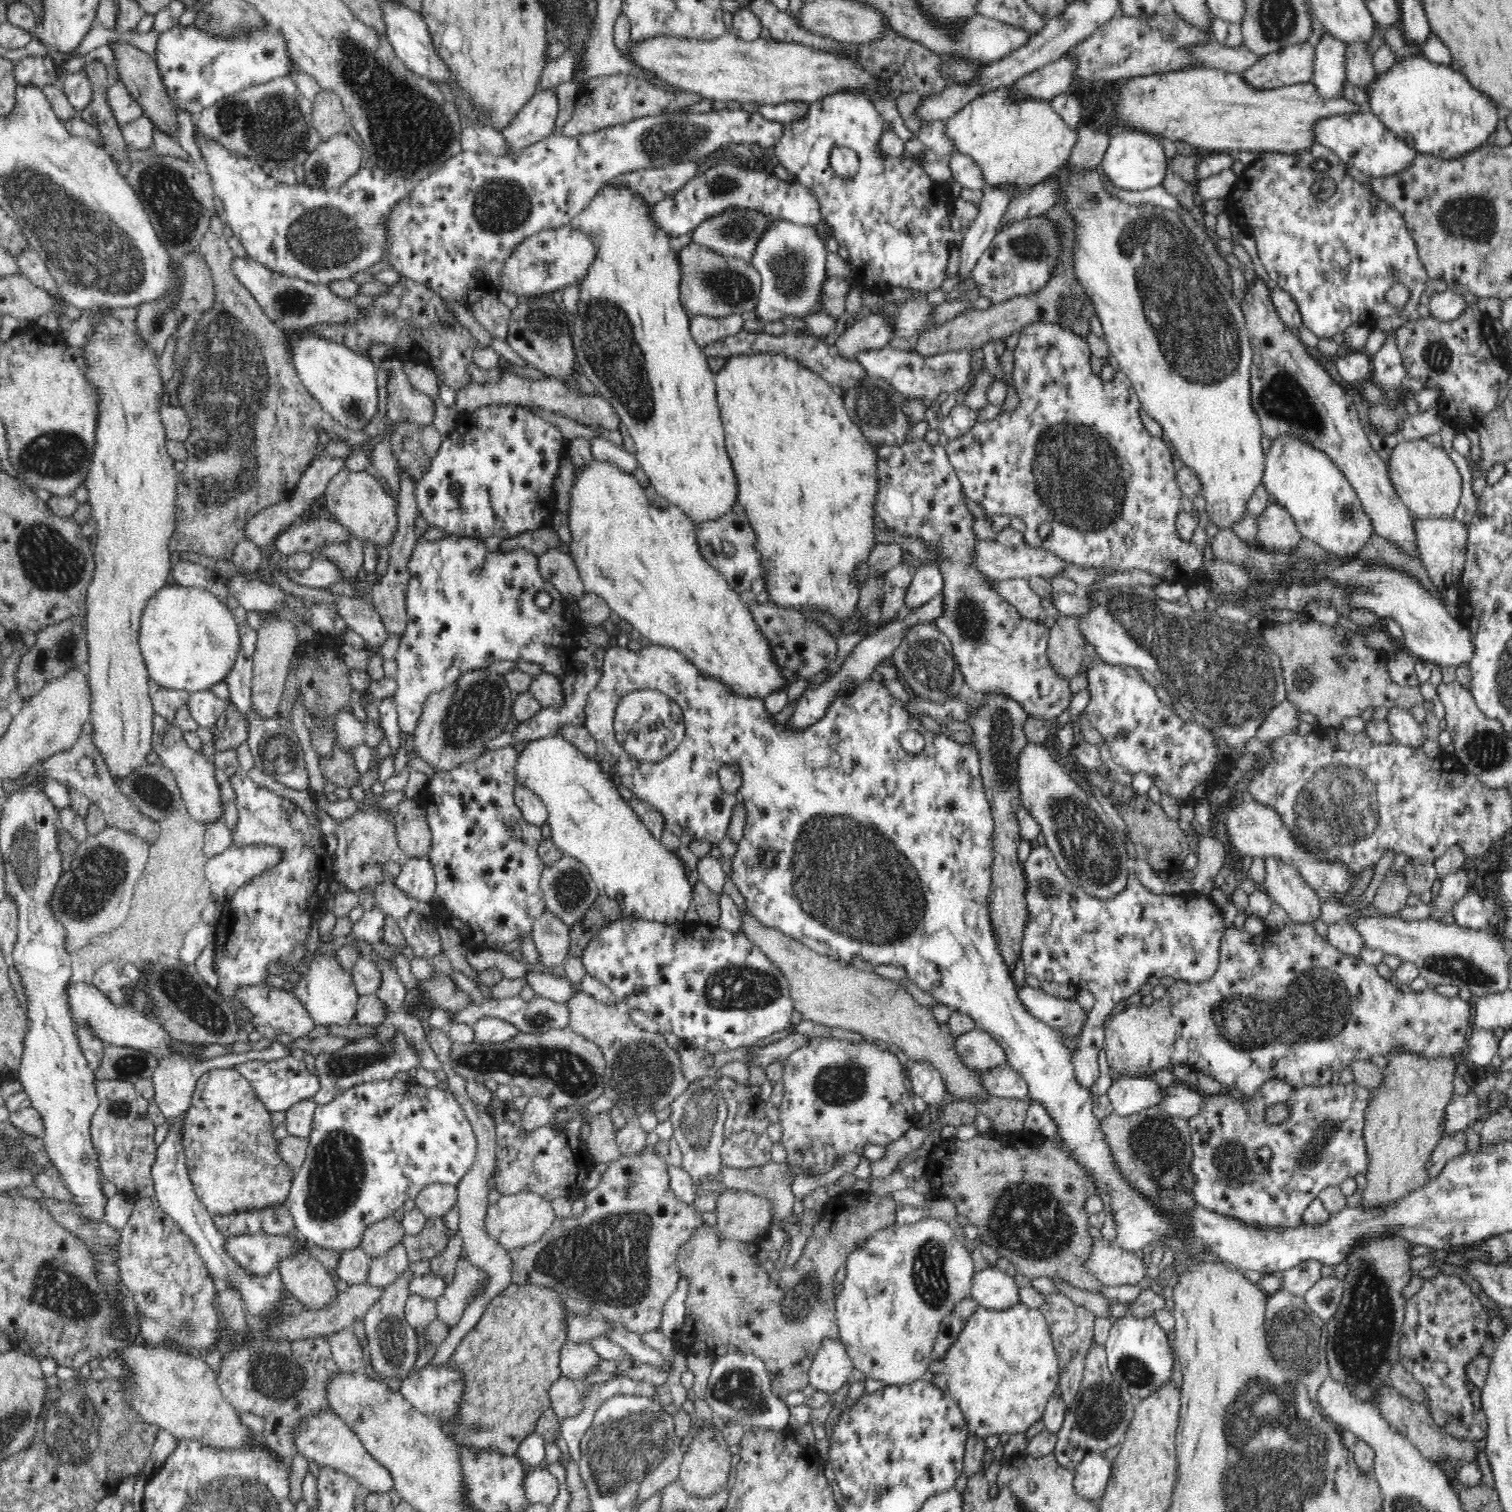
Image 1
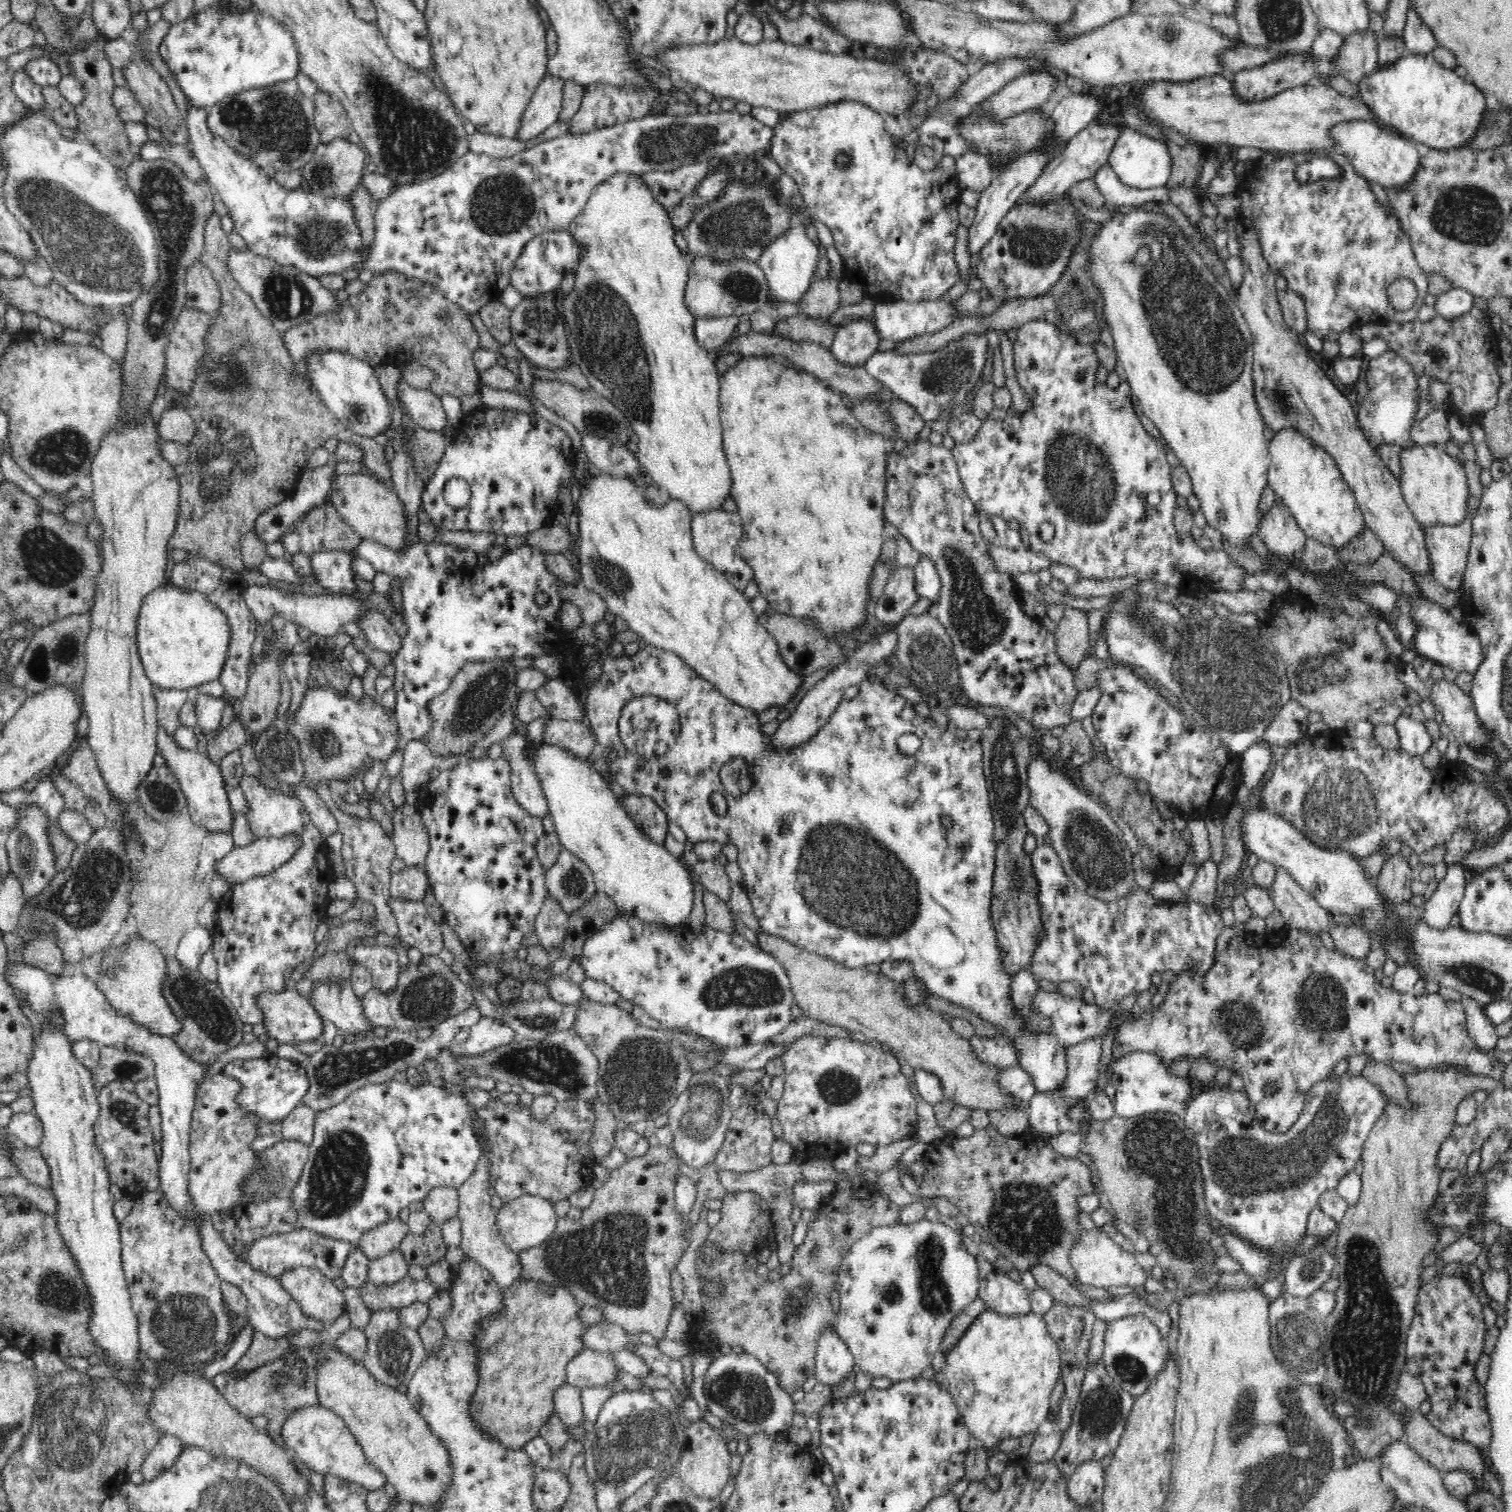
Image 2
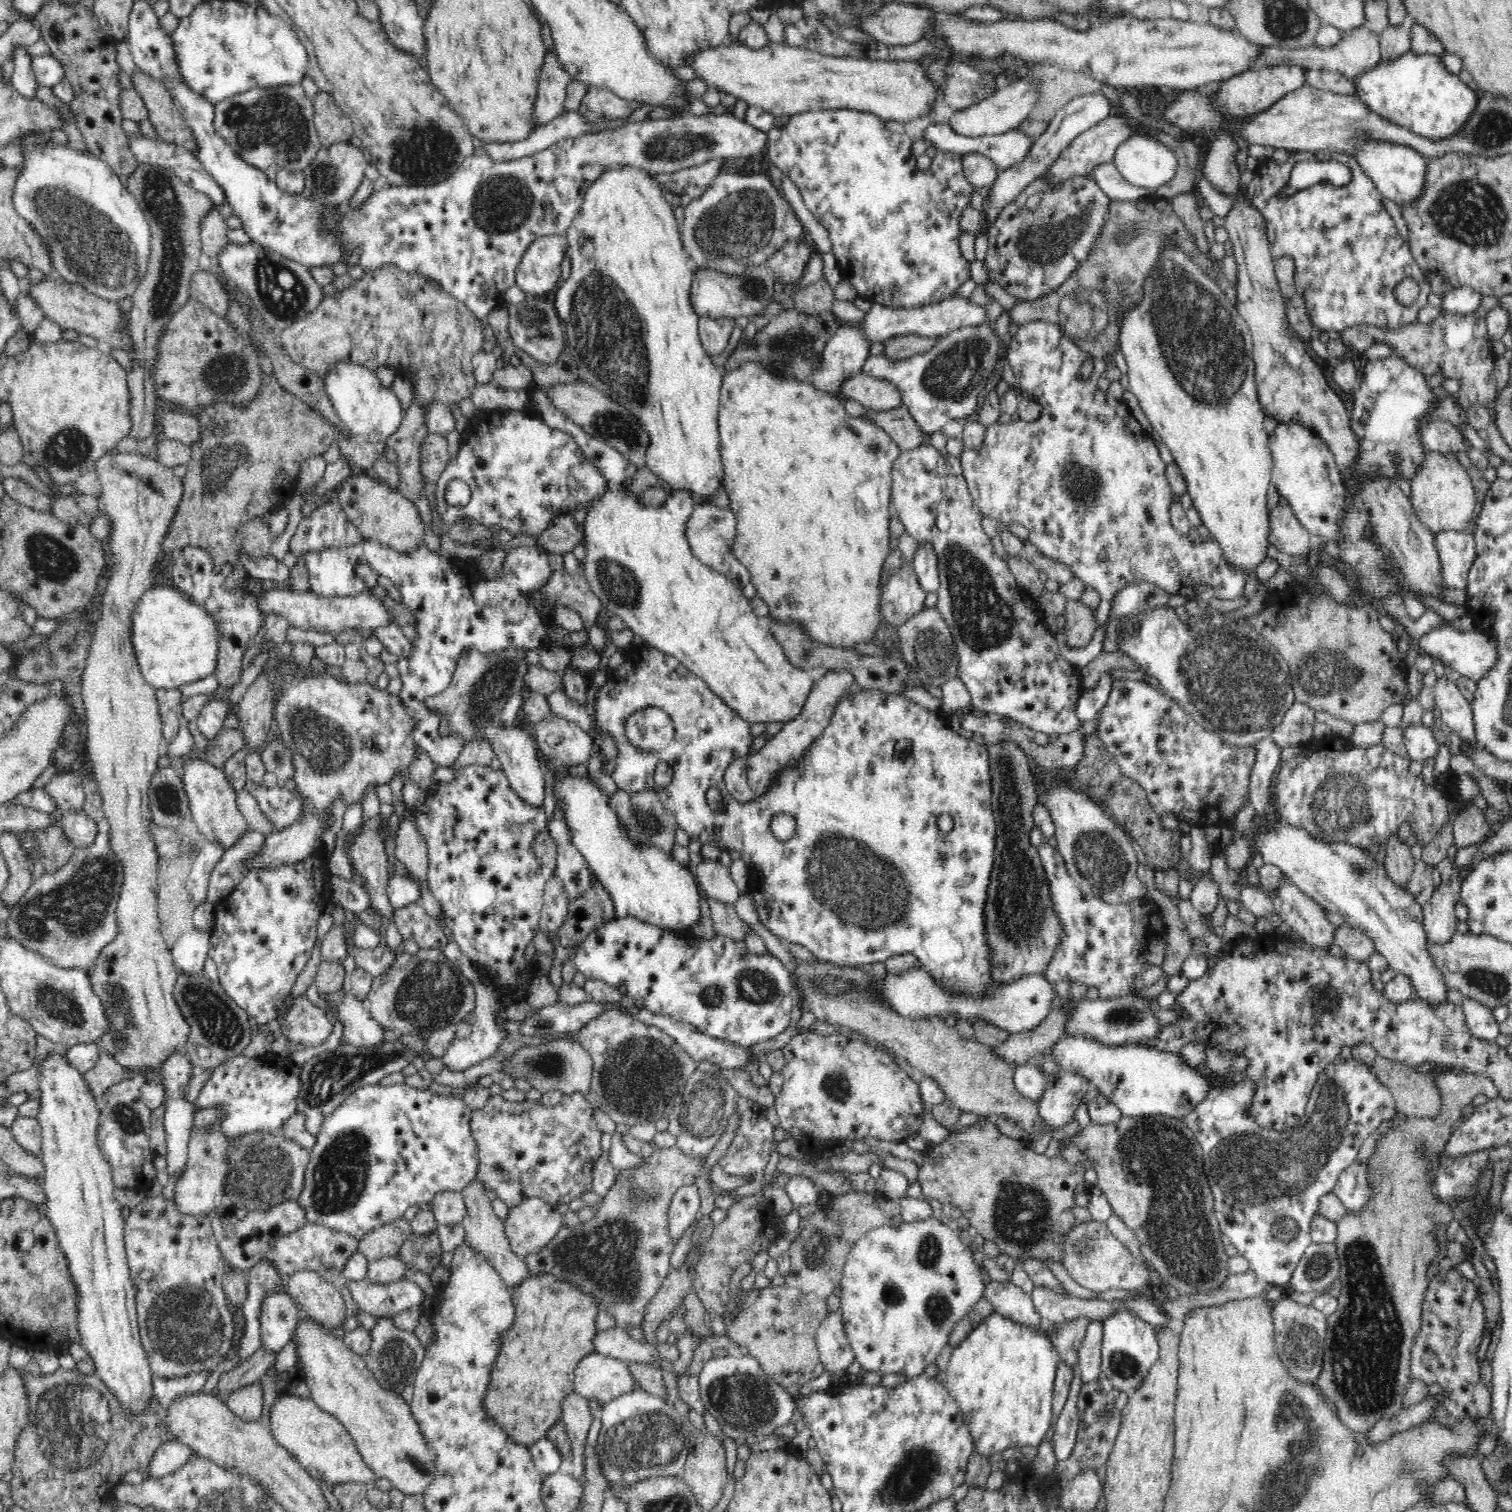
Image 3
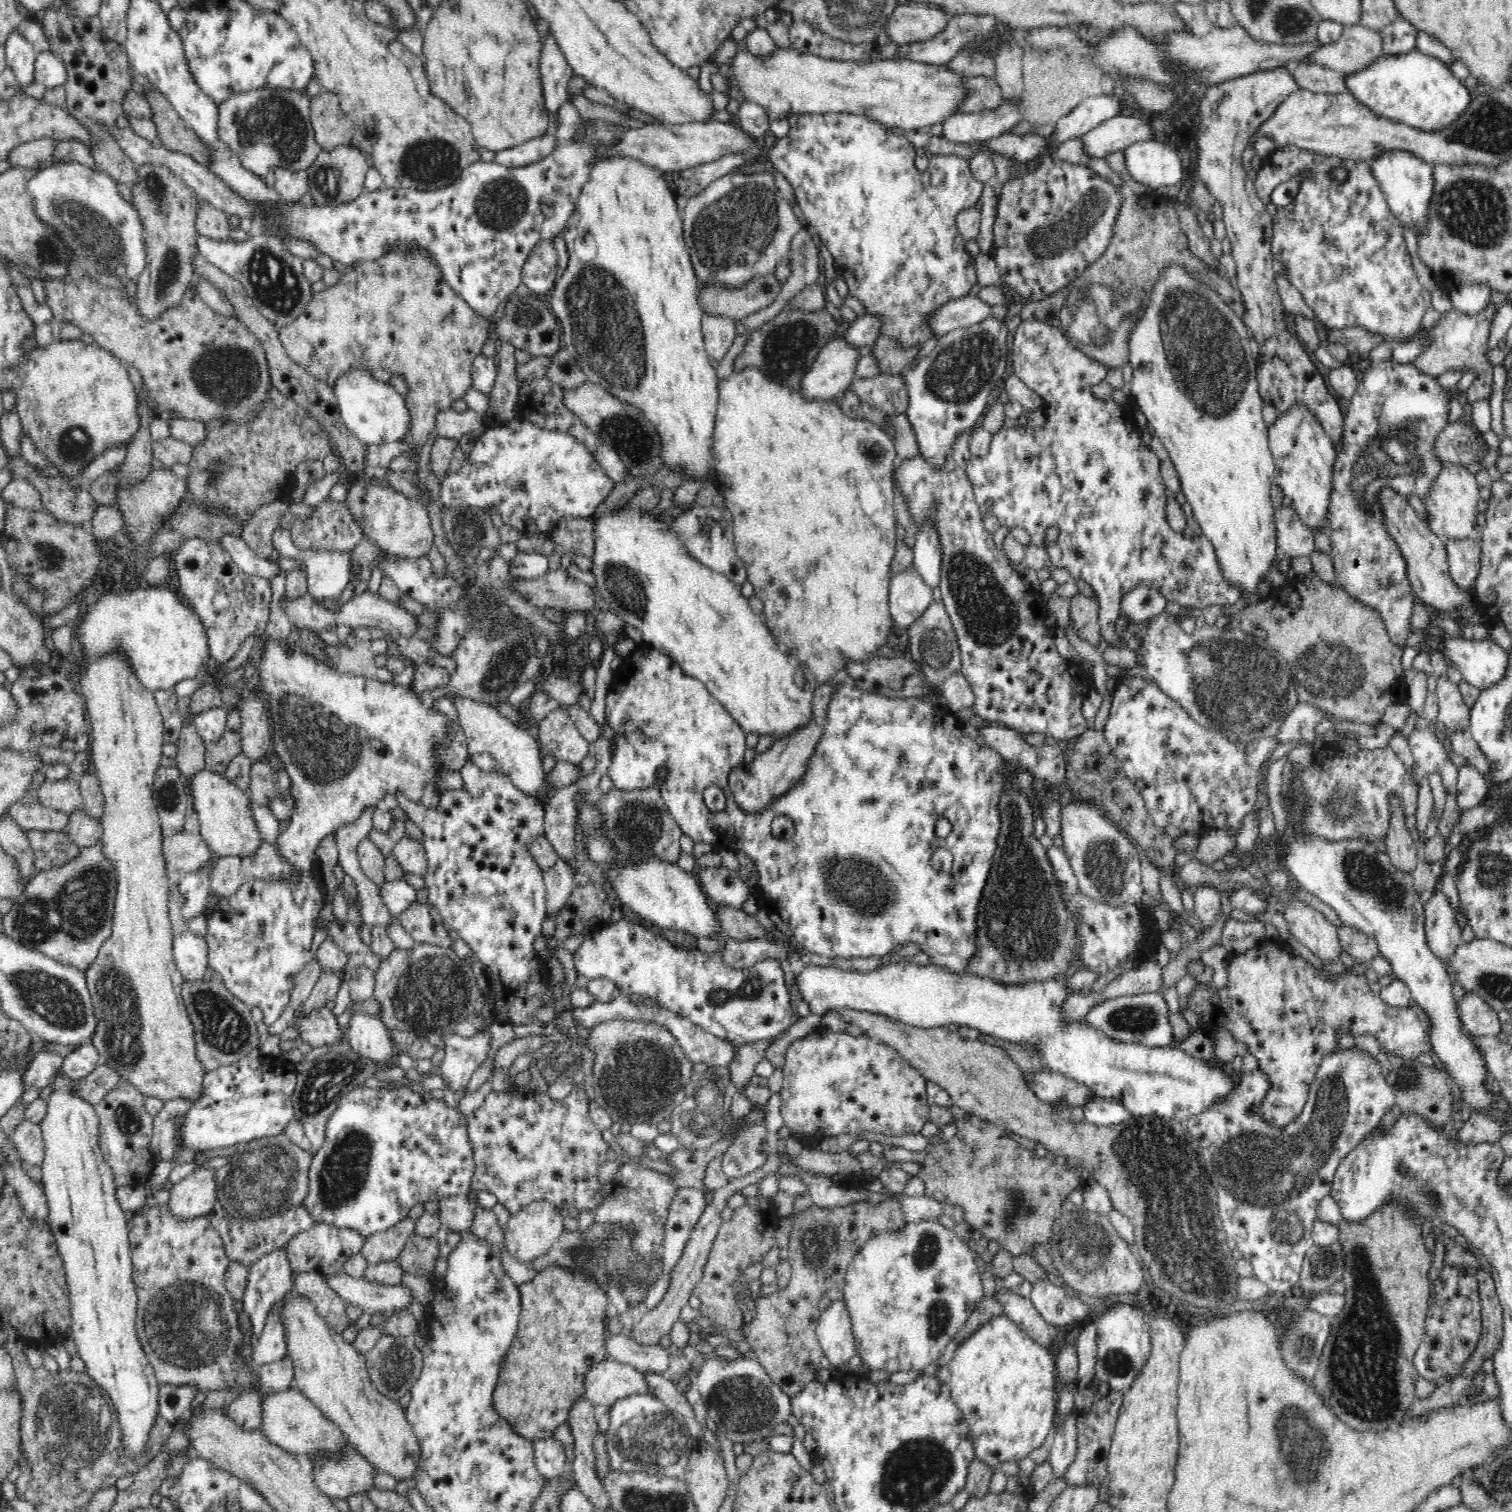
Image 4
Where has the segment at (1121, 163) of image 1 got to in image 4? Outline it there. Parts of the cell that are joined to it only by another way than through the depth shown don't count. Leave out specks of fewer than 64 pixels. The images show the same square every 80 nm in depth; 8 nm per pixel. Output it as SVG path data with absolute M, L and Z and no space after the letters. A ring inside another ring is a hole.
M1138 140L1122 151L1124 167L1143 186L1158 190L1183 180L1182 157L1170 142Z

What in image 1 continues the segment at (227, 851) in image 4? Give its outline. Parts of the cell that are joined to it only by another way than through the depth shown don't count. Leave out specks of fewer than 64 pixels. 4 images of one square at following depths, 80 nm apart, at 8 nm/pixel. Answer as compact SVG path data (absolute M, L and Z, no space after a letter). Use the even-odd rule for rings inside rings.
M155 714L153 718L153 736L152 736L152 750L158 754L162 764L169 768L176 779L176 784L181 793L181 798L183 803L186 804L186 809L190 816L199 823L208 824L208 822L216 822L216 820L222 819L222 813L224 813L220 790L218 786L218 781L216 781L215 766L214 762L211 759L211 756L208 751L196 751L188 747L184 738L183 732L175 724L168 723L163 717L160 717Z

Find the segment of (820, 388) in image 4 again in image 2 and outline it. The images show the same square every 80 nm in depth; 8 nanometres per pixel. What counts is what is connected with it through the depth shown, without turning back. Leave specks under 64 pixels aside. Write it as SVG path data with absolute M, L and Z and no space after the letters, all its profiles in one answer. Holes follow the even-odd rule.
M869 318L846 321L835 332L829 350L840 364L865 366L865 360L878 351L881 336Z

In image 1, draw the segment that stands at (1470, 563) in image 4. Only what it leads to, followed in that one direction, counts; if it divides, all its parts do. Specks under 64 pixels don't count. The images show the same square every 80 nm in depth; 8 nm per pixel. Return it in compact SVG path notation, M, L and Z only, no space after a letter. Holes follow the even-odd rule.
M1413 518L1414 531L1416 531L1416 547L1418 547L1417 559L1422 562L1430 581L1436 588L1443 589L1459 582L1464 572L1464 562L1467 552L1468 525L1454 518L1426 519Z

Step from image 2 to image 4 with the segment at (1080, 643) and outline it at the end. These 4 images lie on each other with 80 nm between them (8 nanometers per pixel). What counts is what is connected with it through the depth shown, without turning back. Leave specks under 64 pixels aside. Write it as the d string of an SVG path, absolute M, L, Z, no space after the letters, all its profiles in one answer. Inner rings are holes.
M1078 593L1070 598L1069 621L1076 634L1098 648L1100 644L1100 623L1098 622L1097 597Z

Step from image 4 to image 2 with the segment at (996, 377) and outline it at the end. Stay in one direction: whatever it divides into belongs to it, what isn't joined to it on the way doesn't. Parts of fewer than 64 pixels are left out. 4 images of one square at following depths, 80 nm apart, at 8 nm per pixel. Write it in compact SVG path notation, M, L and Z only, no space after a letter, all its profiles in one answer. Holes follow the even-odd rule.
M990 335L966 336L959 342L948 343L946 347L933 353L898 353L876 351L865 360L865 369L870 376L888 387L900 400L907 402L916 412L931 424L934 420L944 419L950 406L964 408L970 394L980 386L982 372L988 358L988 348L994 338Z

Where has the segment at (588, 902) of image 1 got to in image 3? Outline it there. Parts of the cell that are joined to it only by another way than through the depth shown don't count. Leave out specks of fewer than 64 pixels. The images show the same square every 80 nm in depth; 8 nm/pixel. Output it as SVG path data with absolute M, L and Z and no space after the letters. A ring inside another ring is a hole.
M554 810L552 818L547 820L546 830L554 839L557 848L556 868L553 874L560 879L569 902L570 899L590 890L595 883L587 862L569 838L568 827L564 824L564 815L560 815L560 810Z

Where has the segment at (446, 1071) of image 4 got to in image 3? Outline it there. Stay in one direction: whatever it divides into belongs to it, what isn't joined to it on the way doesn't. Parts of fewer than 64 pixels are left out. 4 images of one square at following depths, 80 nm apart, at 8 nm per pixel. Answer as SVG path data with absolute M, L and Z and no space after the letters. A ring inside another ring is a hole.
M463 953L462 958L457 960L456 964L462 975L466 976L472 985L474 985L474 993L476 993L476 998L474 1001L474 1010L476 1016L475 1024L471 1026L471 1033L468 1037L463 1039L459 1039L458 1037L454 1037L446 1052L442 1056L443 1066L451 1070L452 1072L464 1072L464 1070L468 1070L474 1064L478 1064L478 1062L482 1062L482 1060L486 1060L486 1058L490 1058L492 1054L506 1038L511 1038L512 1035L507 1031L500 1031L500 1027L496 1024L496 1018L499 1015L498 1012L501 1008L501 1000L502 996L497 988L493 986L486 986L479 981L477 973L475 972L476 965L473 964L472 960Z

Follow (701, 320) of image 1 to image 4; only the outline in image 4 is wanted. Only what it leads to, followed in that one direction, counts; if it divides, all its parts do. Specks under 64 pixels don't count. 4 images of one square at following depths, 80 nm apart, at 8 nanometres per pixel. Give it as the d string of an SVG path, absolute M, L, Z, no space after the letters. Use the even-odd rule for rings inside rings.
M705 314L701 321L701 329L706 352L709 358L719 363L728 348L732 346L737 336L735 321L732 318L720 315Z

